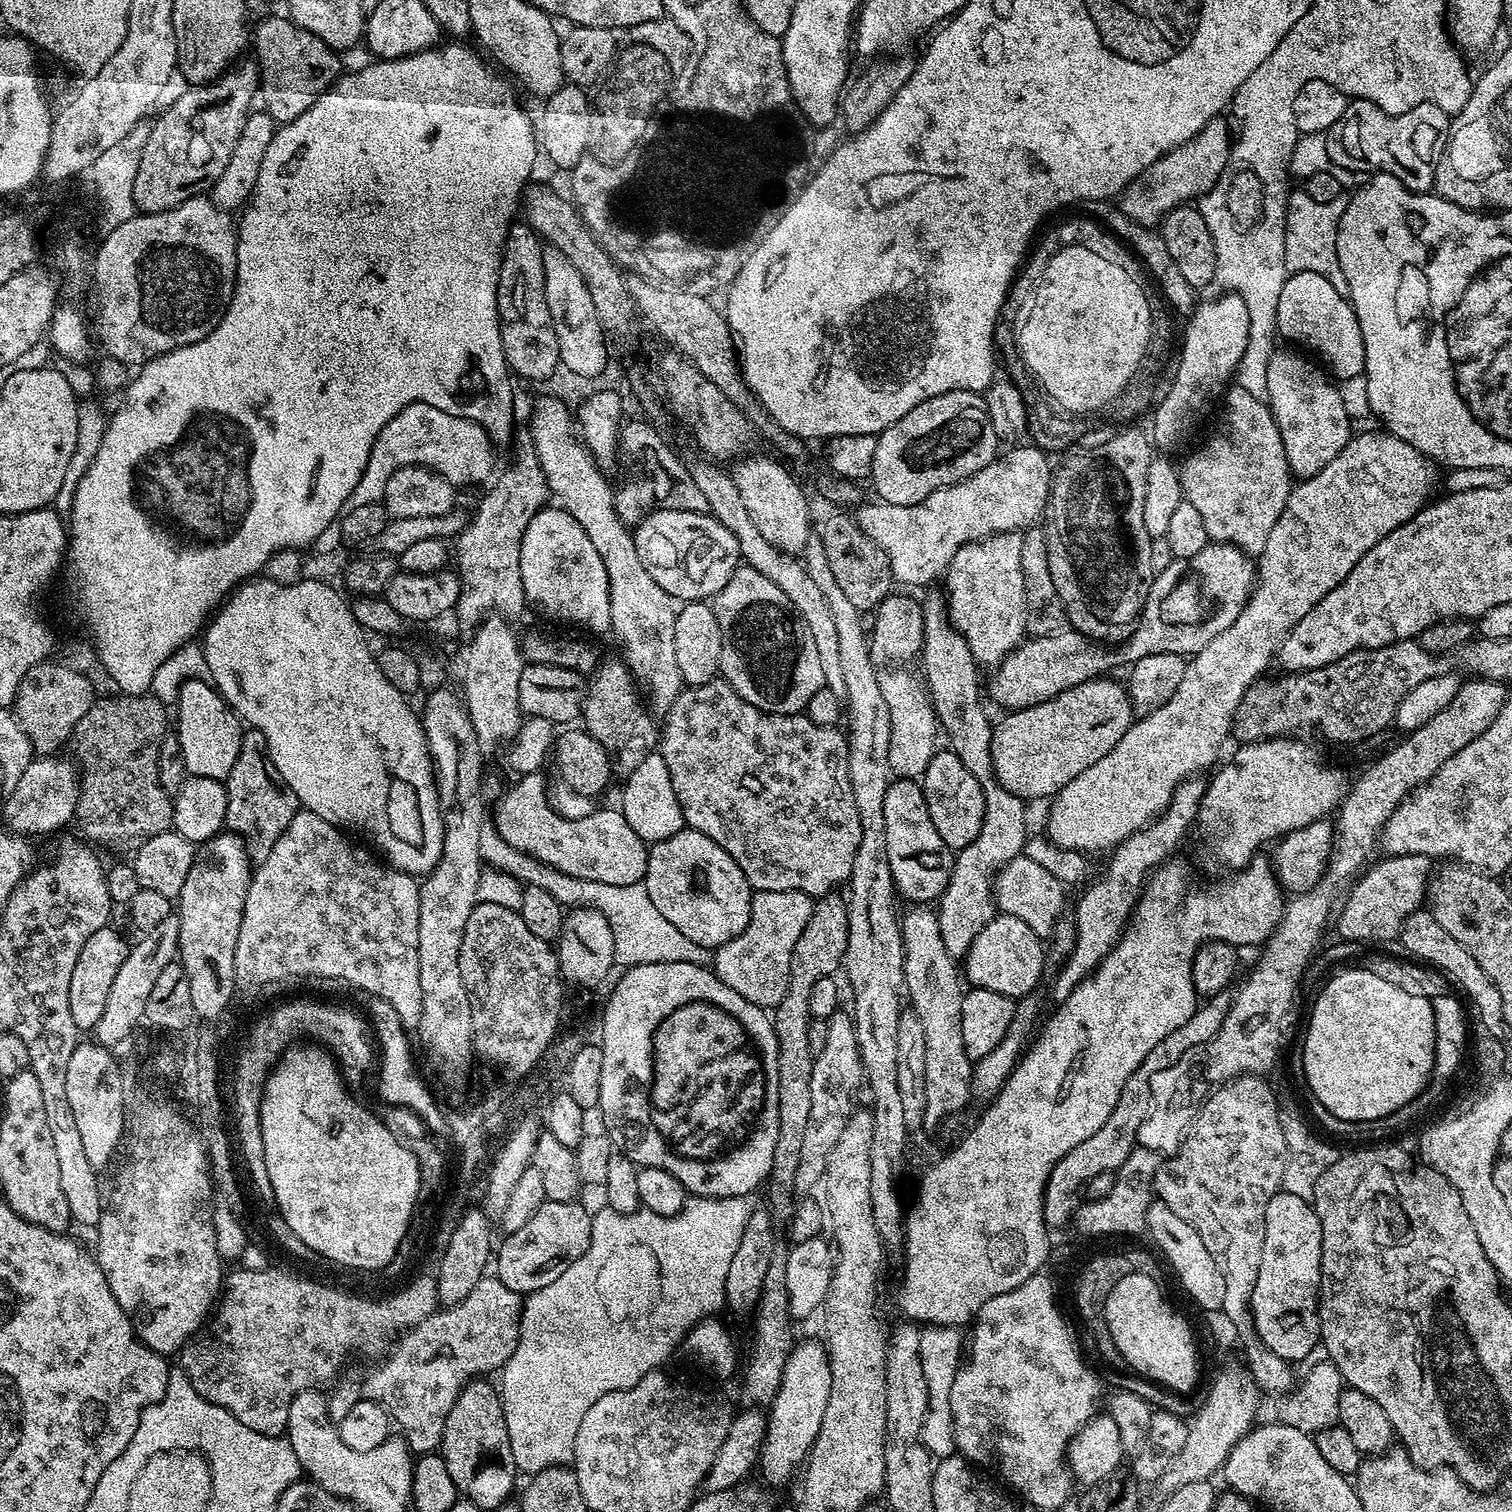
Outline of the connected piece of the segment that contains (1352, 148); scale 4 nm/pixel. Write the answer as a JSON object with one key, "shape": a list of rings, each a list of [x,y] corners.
{"shape":[[[1353,99],[1342,118],[1324,133],[1326,153],[1337,169],[1363,174],[1385,172],[1411,192],[1428,194],[1436,183],[1436,167],[1448,143],[1449,127],[1449,113],[1437,104],[1419,104],[1395,116],[1374,106],[1374,102]]]}

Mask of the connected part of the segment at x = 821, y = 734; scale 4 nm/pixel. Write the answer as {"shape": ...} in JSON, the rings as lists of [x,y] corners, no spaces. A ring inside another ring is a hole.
{"shape":[[[717,678],[705,684],[693,684],[685,687],[678,694],[674,706],[663,717],[662,731],[658,736],[658,753],[665,759],[666,767],[670,770],[674,794],[677,795],[678,805],[684,815],[684,823],[691,831],[706,834],[742,870],[748,879],[749,886],[758,892],[801,892],[813,898],[827,896],[829,892],[839,889],[849,879],[854,865],[854,854],[858,851],[858,842],[866,835],[866,828],[860,821],[861,805],[854,798],[854,790],[850,786],[848,773],[848,737],[839,727],[827,728],[810,722],[807,714],[783,716],[773,712],[763,712],[760,708],[750,706],[723,678]]]}

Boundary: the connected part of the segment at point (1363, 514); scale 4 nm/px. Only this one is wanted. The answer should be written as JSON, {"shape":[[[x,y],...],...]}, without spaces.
{"shape":[[[1379,430],[1380,432],[1364,432],[1353,435],[1348,444],[1338,453],[1330,462],[1326,462],[1326,466],[1322,466],[1322,470],[1318,470],[1318,474],[1301,479],[1299,483],[1293,487],[1292,493],[1286,498],[1286,506],[1282,510],[1282,514],[1278,518],[1278,522],[1274,522],[1274,530],[1270,530],[1270,538],[1266,538],[1266,546],[1258,553],[1258,563],[1255,565],[1256,579],[1249,594],[1248,601],[1245,602],[1244,609],[1238,614],[1238,618],[1226,627],[1222,634],[1218,634],[1216,638],[1211,638],[1210,642],[1203,646],[1202,650],[1198,650],[1186,663],[1188,676],[1216,676],[1216,696],[1243,696],[1247,692],[1247,686],[1255,680],[1261,679],[1261,676],[1268,662],[1277,655],[1280,644],[1286,638],[1286,634],[1290,634],[1290,630],[1302,618],[1306,618],[1306,614],[1310,614],[1310,610],[1322,598],[1326,598],[1326,594],[1330,594],[1330,590],[1334,590],[1334,586],[1338,586],[1346,578],[1346,574],[1350,574],[1350,570],[1354,570],[1354,566],[1358,566],[1358,562],[1366,555],[1379,540],[1386,538],[1386,534],[1390,534],[1398,526],[1402,526],[1411,516],[1417,516],[1421,508],[1429,503],[1430,497],[1433,495],[1432,487],[1438,484],[1438,476],[1436,480],[1437,465],[1433,463],[1427,456],[1422,456],[1417,450],[1402,442],[1400,438],[1392,435],[1387,430]]]}

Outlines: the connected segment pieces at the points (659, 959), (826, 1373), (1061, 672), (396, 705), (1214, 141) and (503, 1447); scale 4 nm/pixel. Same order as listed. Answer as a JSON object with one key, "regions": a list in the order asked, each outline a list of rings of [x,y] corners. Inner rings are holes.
{"regions":[[[[539,867],[538,874],[532,876],[530,883],[542,886],[542,890],[552,894],[562,906],[587,906],[597,908],[606,918],[610,930],[614,934],[614,958],[616,964],[631,966],[633,964],[661,964],[662,962],[690,962],[699,964],[709,959],[709,949],[698,946],[698,942],[690,942],[678,926],[674,926],[665,916],[658,914],[654,902],[650,902],[650,894],[643,883],[630,886],[610,886],[602,882],[576,880],[554,870]]],[[[812,1340],[806,1341],[805,1344],[797,1343],[786,1358],[782,1385],[768,1412],[769,1426],[765,1438],[770,1438],[770,1442],[811,1442],[813,1444],[818,1438],[818,1430],[822,1430],[820,1419],[826,1415],[826,1401],[830,1399],[831,1381],[827,1347],[823,1343],[815,1344]]],[[[1061,630],[1053,636],[1032,636],[1025,639],[1020,647],[1014,649],[1001,664],[995,665],[992,681],[987,681],[986,692],[992,695],[992,700],[996,704],[1001,704],[1004,710],[1015,710],[1017,708],[1029,708],[1038,702],[1053,700],[1058,694],[1062,694],[1067,688],[1078,686],[1087,680],[1095,681],[1096,676],[1103,672],[1108,672],[1111,668],[1116,668],[1119,664],[1131,666],[1138,662],[1142,654],[1140,648],[1139,635],[1133,634],[1127,640],[1115,645],[1105,646],[1098,640],[1089,640],[1087,636],[1075,630]]],[[[249,578],[243,581],[227,601],[216,609],[203,629],[202,649],[206,665],[209,667],[211,683],[241,721],[248,728],[258,730],[262,738],[266,738],[268,756],[278,770],[280,779],[284,781],[293,797],[304,803],[301,805],[307,811],[318,814],[318,818],[336,825],[341,830],[347,830],[349,833],[361,832],[377,853],[385,852],[388,855],[386,860],[391,867],[397,868],[400,872],[407,872],[409,876],[423,877],[431,872],[440,860],[444,841],[444,820],[440,811],[440,800],[436,796],[436,777],[432,770],[432,758],[428,755],[428,743],[424,737],[421,717],[417,713],[416,716],[412,713],[411,706],[404,701],[407,700],[405,693],[394,690],[394,686],[386,682],[382,670],[378,670],[376,656],[368,649],[368,644],[364,641],[365,633],[356,623],[352,605],[347,599],[344,601],[338,593],[332,592],[330,585],[323,584],[320,580],[301,578],[295,585],[279,584],[270,578],[260,579]],[[260,660],[264,660],[264,680],[260,680]]],[[[1217,118],[1206,122],[1206,126],[1196,137],[1187,140],[1181,148],[1160,156],[1140,176],[1128,183],[1127,188],[1118,196],[1120,211],[1139,224],[1159,225],[1164,219],[1164,213],[1171,208],[1202,198],[1214,187],[1221,174],[1229,167],[1233,143],[1234,136],[1230,131],[1229,121],[1227,124],[1224,118]]],[[[477,1378],[470,1380],[468,1385],[460,1391],[458,1398],[454,1402],[454,1406],[450,1406],[450,1414],[446,1414],[446,1426],[444,1427],[444,1433],[440,1439],[440,1447],[438,1449],[439,1455],[443,1456],[446,1462],[446,1470],[450,1470],[450,1478],[454,1478],[454,1486],[456,1487],[457,1493],[467,1503],[478,1506],[481,1510],[495,1510],[498,1506],[509,1503],[510,1497],[508,1496],[512,1492],[512,1487],[516,1484],[516,1476],[518,1477],[518,1469],[514,1462],[514,1454],[510,1450],[510,1434],[506,1430],[506,1418],[504,1417],[504,1402],[498,1391],[495,1383],[491,1384],[491,1379],[488,1378]]]]}

